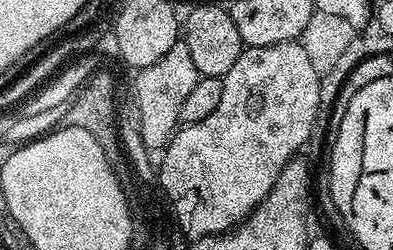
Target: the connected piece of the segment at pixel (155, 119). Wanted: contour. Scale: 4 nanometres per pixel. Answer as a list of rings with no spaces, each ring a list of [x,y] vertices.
[[[178,42],[170,46],[170,51],[162,54],[154,66],[146,66],[135,73],[136,91],[134,97],[138,106],[139,121],[141,122],[142,142],[149,150],[163,150],[168,147],[169,140],[176,135],[185,104],[190,90],[200,81],[201,74],[198,66],[194,66],[194,58],[190,54],[190,46]]]

